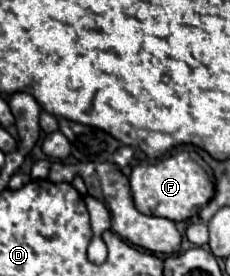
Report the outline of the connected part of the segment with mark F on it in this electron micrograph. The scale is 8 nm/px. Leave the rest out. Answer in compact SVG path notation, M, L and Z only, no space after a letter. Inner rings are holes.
M178 150L156 164L134 166L130 174L130 188L134 204L142 214L162 216L174 222L192 218L214 196L214 182L208 166L194 150Z

